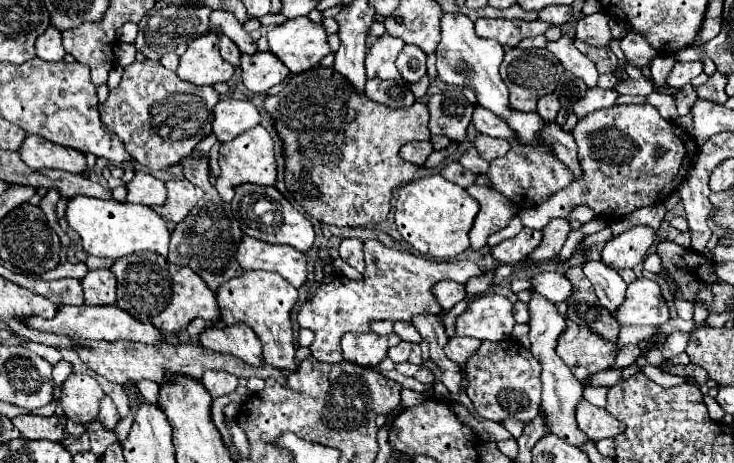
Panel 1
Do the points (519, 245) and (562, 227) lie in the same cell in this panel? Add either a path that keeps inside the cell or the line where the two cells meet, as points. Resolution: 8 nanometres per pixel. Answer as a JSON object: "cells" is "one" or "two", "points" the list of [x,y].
{"cells":"two","points":[[525,262],[525,259],[541,244],[543,238],[542,231]]}

